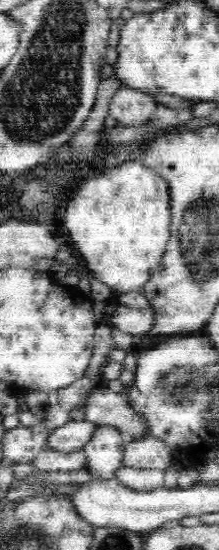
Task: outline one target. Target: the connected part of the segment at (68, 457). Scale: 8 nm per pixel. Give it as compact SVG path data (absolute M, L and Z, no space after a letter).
M83 448L74 452L56 452L44 449L32 460L37 470L47 473L52 471L69 471L87 466L86 453Z

